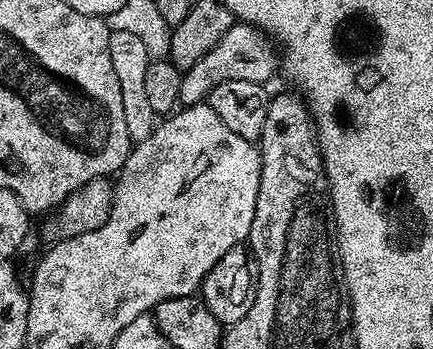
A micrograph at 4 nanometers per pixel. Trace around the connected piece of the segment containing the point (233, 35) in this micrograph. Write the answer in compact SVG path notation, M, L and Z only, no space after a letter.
M234 23L227 35L223 35L223 39L219 39L219 43L215 43L215 47L211 47L211 51L207 51L207 55L195 63L195 67L182 72L180 104L185 107L202 104L212 89L231 79L247 79L247 83L269 83L273 72L276 74L278 69L279 53L274 42L254 25Z

